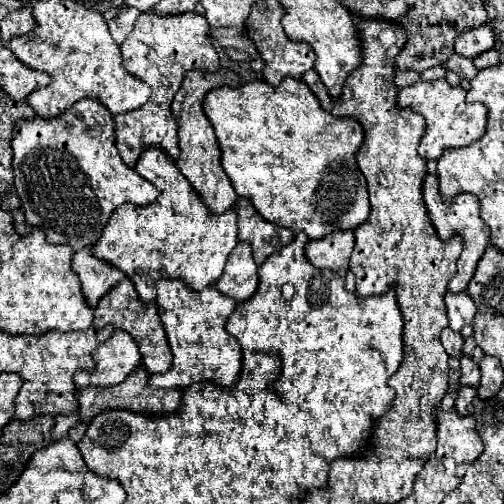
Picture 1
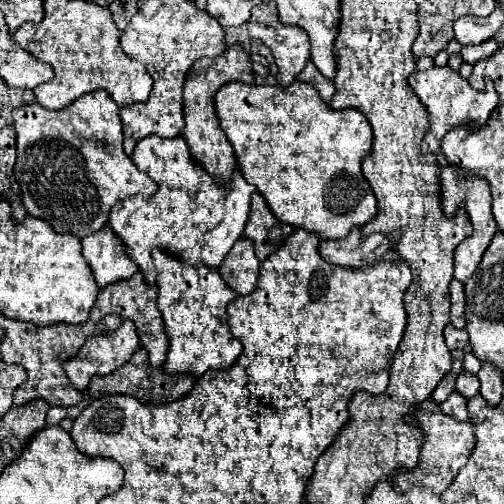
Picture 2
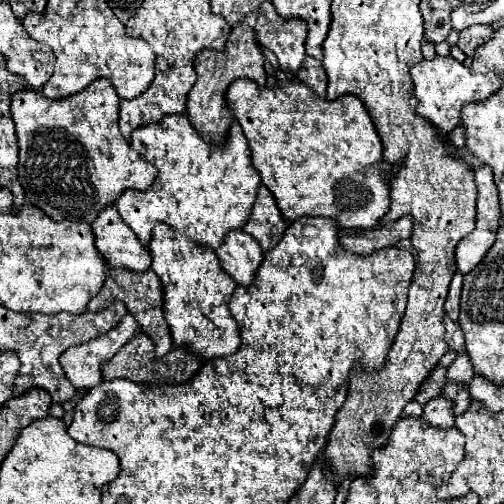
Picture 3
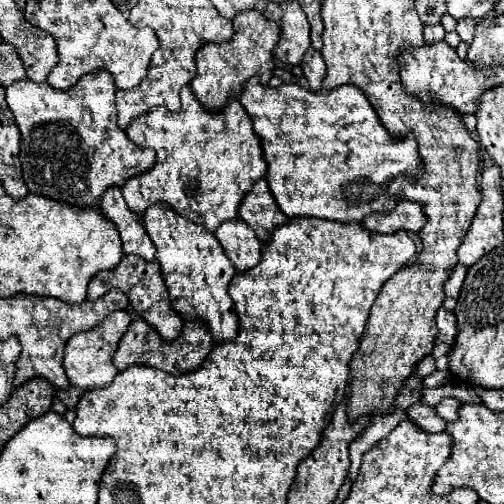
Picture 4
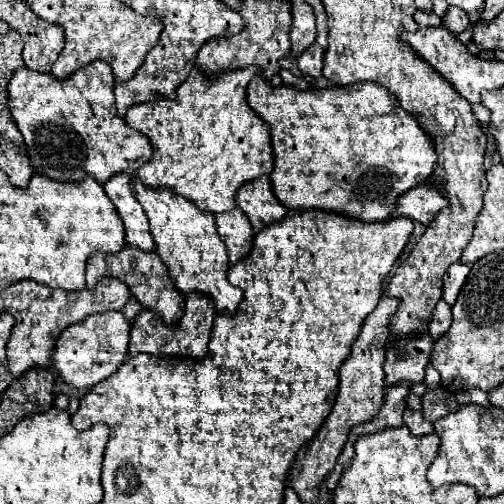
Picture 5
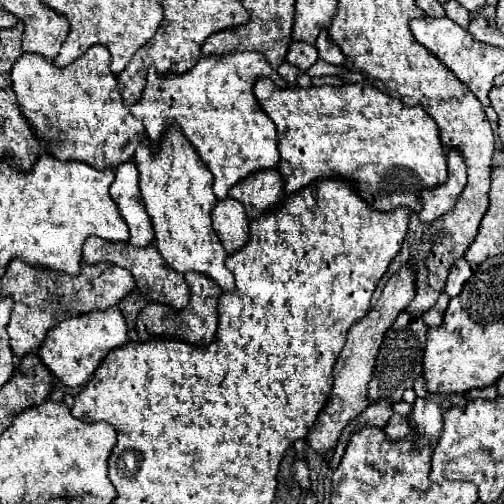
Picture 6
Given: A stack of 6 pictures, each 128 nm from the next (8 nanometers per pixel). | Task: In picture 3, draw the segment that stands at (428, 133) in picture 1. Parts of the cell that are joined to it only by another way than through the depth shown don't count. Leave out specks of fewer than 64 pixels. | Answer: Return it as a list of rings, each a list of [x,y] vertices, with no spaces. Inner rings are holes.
[[[436,56],[432,60],[422,60],[420,64],[410,68],[410,76],[414,82],[414,96],[418,98],[416,112],[430,120],[432,126],[436,126],[440,140],[446,138],[460,122],[460,110],[468,102],[484,102],[488,96],[492,96],[500,86],[500,78],[490,74],[472,74],[468,68],[464,68],[462,62],[454,60],[452,56]]]

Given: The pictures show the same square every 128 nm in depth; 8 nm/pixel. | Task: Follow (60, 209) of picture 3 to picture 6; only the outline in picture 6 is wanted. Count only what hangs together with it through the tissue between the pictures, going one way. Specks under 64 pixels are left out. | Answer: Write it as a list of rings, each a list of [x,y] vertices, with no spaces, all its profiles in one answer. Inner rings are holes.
[[[96,44],[80,60],[68,64],[66,68],[56,68],[52,62],[46,62],[42,56],[36,54],[22,54],[22,58],[16,60],[16,64],[12,66],[10,78],[12,90],[16,90],[18,108],[28,120],[30,128],[34,128],[46,154],[56,156],[64,162],[78,160],[90,164],[96,170],[116,168],[134,158],[134,150],[144,138],[144,124],[138,118],[134,118],[122,104],[122,98],[116,90],[116,76],[110,72],[108,48]]]

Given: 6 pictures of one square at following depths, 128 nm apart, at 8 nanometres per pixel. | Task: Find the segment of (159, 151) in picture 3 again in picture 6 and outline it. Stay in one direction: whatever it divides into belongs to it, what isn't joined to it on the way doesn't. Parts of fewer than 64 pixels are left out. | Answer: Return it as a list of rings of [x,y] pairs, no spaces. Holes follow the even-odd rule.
[[[234,52],[234,54],[224,54],[224,56],[202,56],[198,60],[198,64],[182,76],[160,78],[156,74],[156,70],[150,68],[148,74],[146,74],[148,82],[144,86],[142,100],[136,102],[134,106],[130,106],[128,110],[132,112],[132,116],[142,120],[142,124],[146,128],[146,136],[150,138],[154,152],[158,150],[158,142],[162,140],[164,132],[170,126],[180,128],[184,138],[194,146],[200,160],[212,172],[212,176],[214,176],[212,190],[214,190],[216,198],[224,200],[228,196],[228,190],[234,184],[238,184],[240,180],[244,180],[244,176],[248,176],[252,172],[258,172],[258,170],[264,170],[264,168],[274,168],[280,160],[276,126],[264,114],[264,110],[258,106],[258,102],[254,98],[254,92],[252,92],[252,86],[258,78],[272,78],[274,82],[280,80],[278,84],[286,86],[286,82],[278,76],[278,72],[272,70],[270,64],[264,60],[264,56],[258,54],[258,52]]]

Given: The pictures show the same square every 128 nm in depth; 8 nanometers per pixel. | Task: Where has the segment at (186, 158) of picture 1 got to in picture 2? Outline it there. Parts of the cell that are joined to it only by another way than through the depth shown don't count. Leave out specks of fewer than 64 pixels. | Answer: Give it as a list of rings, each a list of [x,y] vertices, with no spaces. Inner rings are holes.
[[[240,46],[228,48],[222,56],[218,58],[200,58],[194,62],[194,66],[188,70],[186,82],[184,82],[184,100],[182,100],[182,114],[184,114],[184,130],[182,136],[188,144],[188,150],[194,154],[194,162],[206,168],[206,172],[216,178],[218,184],[224,184],[226,180],[232,178],[232,172],[236,168],[236,158],[230,142],[226,140],[220,122],[214,114],[214,94],[220,90],[222,84],[240,80],[240,82],[254,82],[252,68],[250,68],[250,58],[246,52],[242,52]]]

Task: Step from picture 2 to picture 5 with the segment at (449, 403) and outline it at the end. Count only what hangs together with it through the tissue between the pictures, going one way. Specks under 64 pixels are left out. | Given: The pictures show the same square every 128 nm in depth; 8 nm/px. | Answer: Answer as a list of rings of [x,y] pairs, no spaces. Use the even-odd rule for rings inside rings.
[[[406,408],[406,412],[404,412],[404,424],[410,428],[410,432],[412,434],[416,434],[416,436],[424,436],[424,434],[432,434],[434,432],[434,428],[432,428],[432,424],[428,422],[428,420],[424,420],[424,414],[418,410],[410,410],[410,408]]]

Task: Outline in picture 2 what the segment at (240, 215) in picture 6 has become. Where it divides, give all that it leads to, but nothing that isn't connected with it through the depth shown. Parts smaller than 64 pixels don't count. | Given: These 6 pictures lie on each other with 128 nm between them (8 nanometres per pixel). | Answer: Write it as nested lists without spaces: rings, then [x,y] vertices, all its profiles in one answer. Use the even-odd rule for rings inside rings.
[[[240,238],[232,246],[232,250],[224,258],[224,262],[220,264],[218,274],[222,276],[226,286],[236,290],[240,296],[246,296],[256,288],[258,268],[260,268],[260,262],[254,256],[252,240]]]

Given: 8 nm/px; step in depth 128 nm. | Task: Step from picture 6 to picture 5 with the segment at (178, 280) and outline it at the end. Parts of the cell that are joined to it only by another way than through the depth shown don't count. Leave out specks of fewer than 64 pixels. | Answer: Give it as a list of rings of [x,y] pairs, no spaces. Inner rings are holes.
[[[126,246],[122,252],[116,252],[116,254],[110,254],[110,256],[94,254],[88,260],[88,266],[86,266],[86,282],[88,282],[86,288],[88,290],[96,288],[96,284],[104,276],[124,280],[124,284],[130,288],[132,296],[144,308],[156,312],[166,324],[176,324],[182,318],[182,314],[184,314],[184,296],[174,288],[166,266],[164,266],[164,262],[160,260],[160,256],[156,252],[140,252],[138,248]]]

